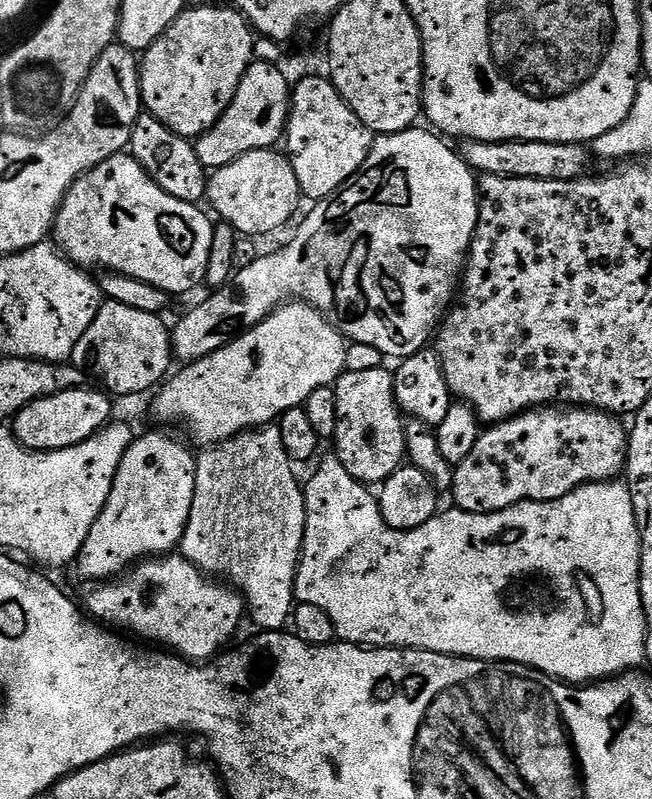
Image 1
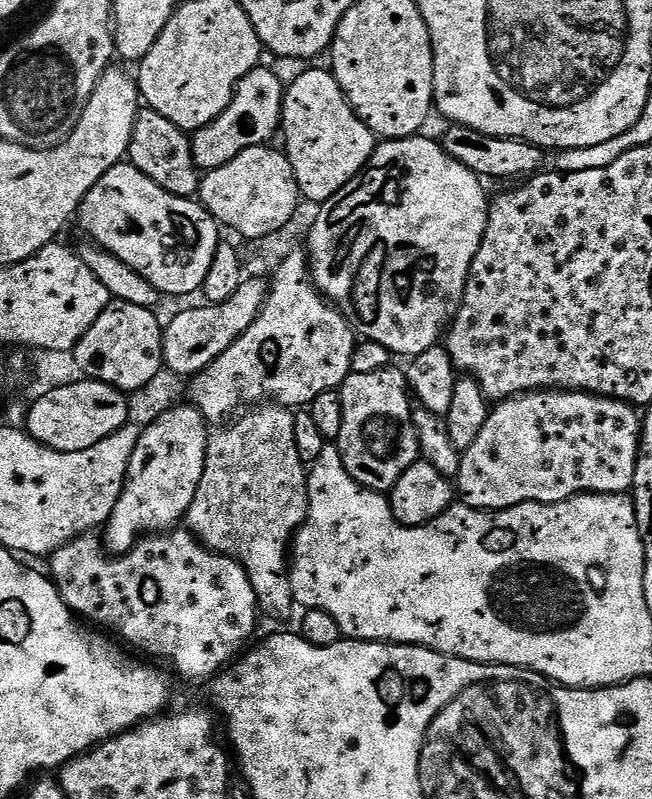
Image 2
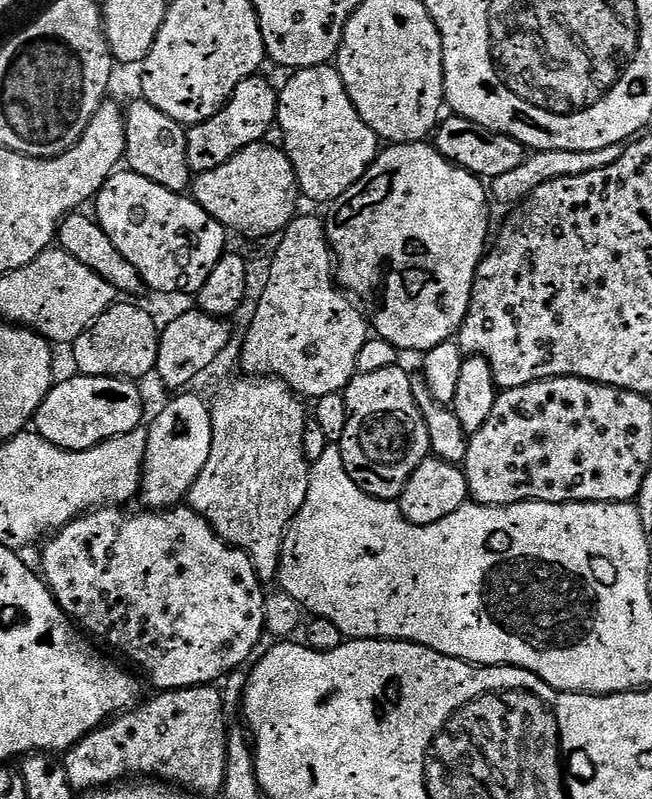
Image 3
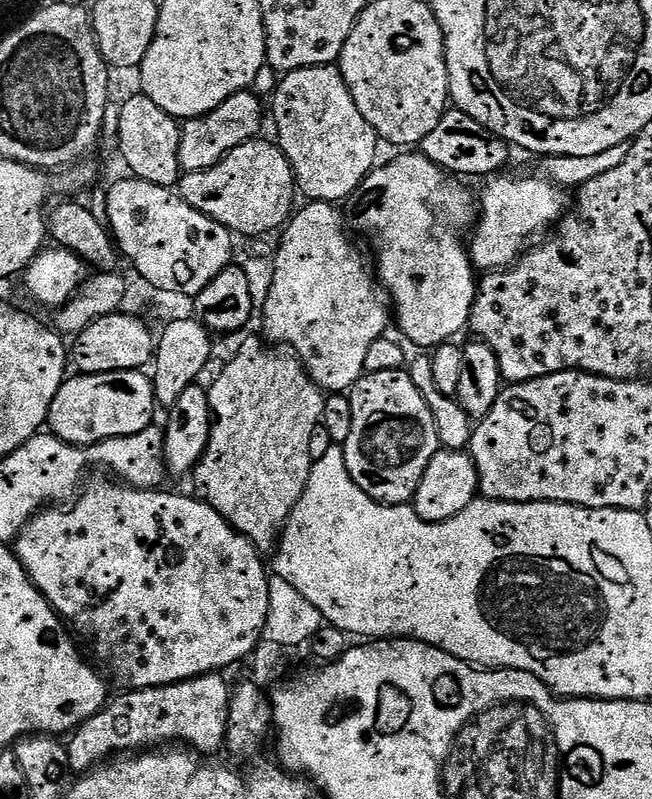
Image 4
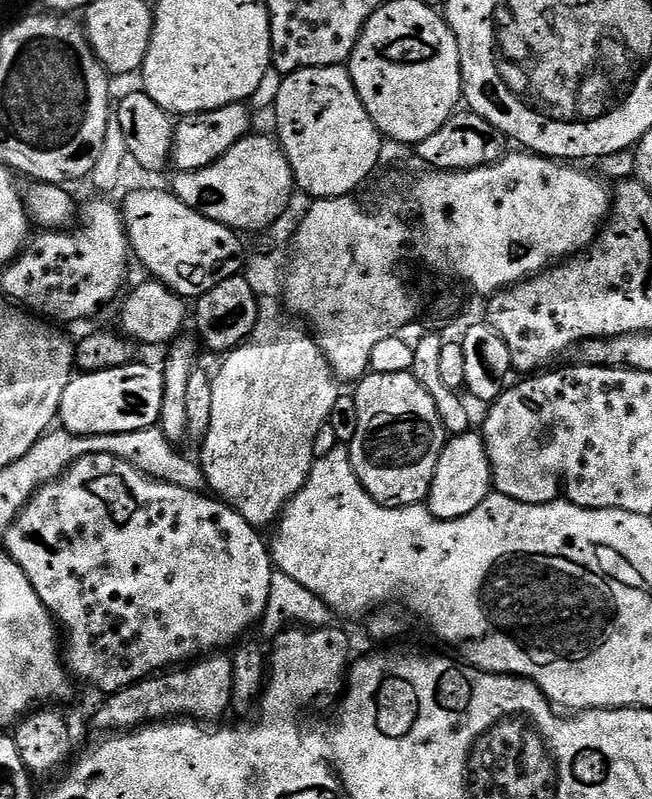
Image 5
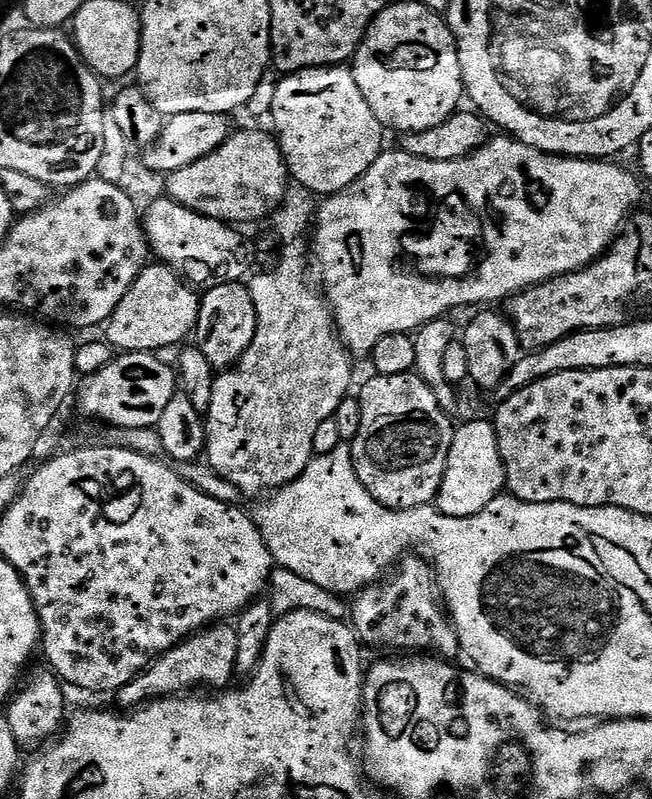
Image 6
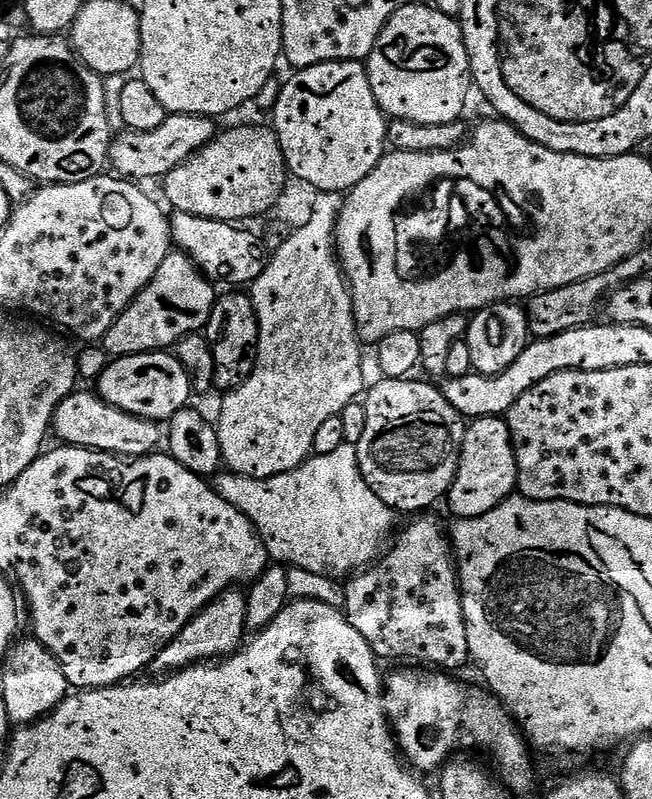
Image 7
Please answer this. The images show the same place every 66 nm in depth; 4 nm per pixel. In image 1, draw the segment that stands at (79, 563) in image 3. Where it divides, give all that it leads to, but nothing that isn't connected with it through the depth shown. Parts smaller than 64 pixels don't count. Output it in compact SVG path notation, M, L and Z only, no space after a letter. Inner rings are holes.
M165 554L135 565L127 574L111 582L93 583L89 587L92 589L84 596L83 607L87 615L95 618L101 625L111 626L116 630L125 628L144 640L157 640L160 643L157 645L167 646L175 655L182 656L189 662L207 662L213 659L225 647L223 644L239 630L240 623L244 620L244 612L246 616L246 601L237 589L224 582L211 584L207 579L211 580L197 564L185 560L183 555Z

